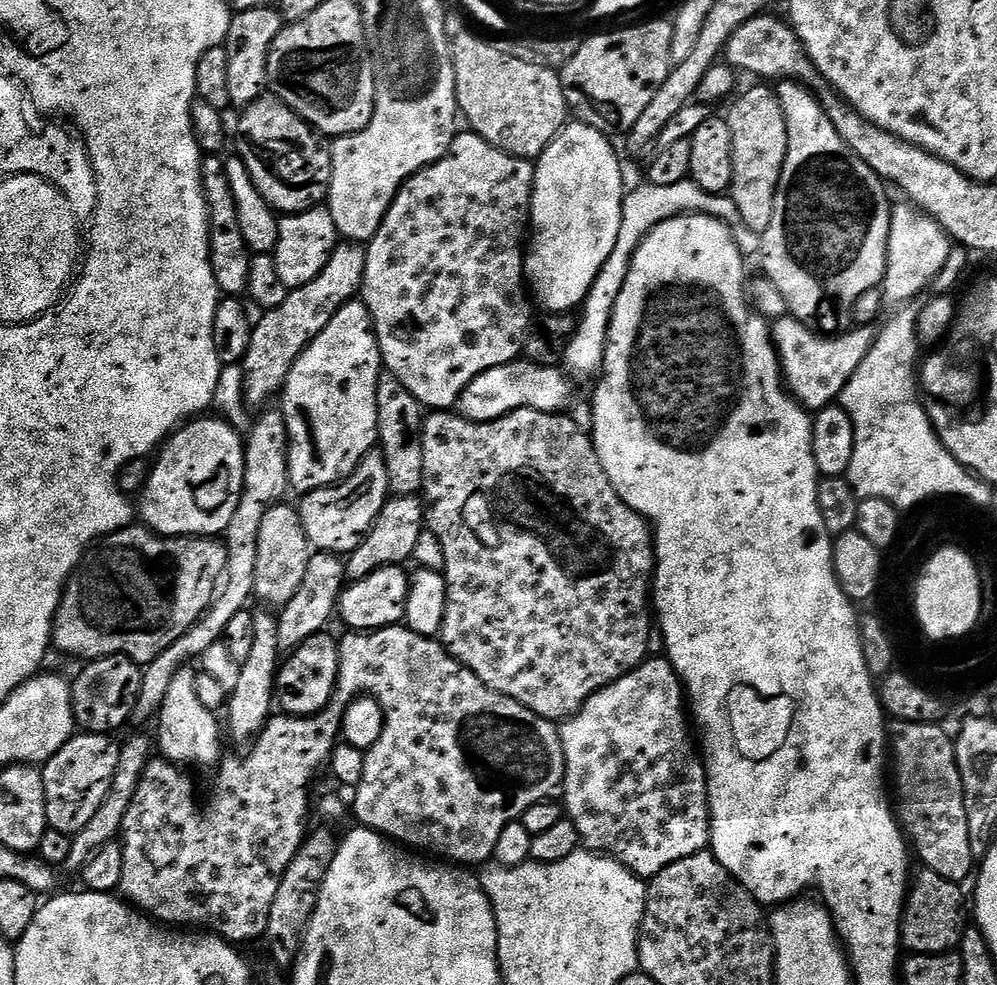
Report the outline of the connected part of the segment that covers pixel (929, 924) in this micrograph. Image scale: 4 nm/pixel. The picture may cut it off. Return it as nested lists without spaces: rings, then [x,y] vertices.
[[[924,870],[917,880],[915,877],[902,917],[902,944],[909,953],[939,956],[963,945],[964,933],[970,928],[970,908],[964,905],[964,892],[960,888],[963,887],[957,881],[947,880],[931,870]]]

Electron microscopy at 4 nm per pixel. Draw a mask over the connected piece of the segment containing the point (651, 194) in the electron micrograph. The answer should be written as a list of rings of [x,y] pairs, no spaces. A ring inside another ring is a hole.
[[[691,179],[676,182],[671,186],[654,186],[647,182],[641,184],[642,186],[633,191],[631,189],[625,195],[618,242],[615,243],[612,255],[603,270],[599,272],[594,286],[588,292],[588,297],[582,305],[584,318],[582,316],[579,319],[575,335],[565,345],[564,358],[578,374],[590,376],[596,373],[597,375],[603,369],[605,350],[608,348],[609,329],[612,326],[613,312],[617,308],[616,299],[624,288],[624,280],[628,276],[628,269],[631,268],[631,260],[635,256],[636,248],[650,229],[671,217],[694,212],[721,218],[735,215],[735,205],[729,197],[706,192]]]

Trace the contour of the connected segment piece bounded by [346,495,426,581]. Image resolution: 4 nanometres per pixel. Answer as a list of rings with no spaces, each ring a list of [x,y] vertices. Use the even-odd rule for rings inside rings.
[[[393,495],[384,503],[380,517],[363,542],[354,549],[346,560],[346,576],[349,581],[366,578],[379,568],[403,565],[416,555],[418,538],[426,531],[426,504],[416,496]]]

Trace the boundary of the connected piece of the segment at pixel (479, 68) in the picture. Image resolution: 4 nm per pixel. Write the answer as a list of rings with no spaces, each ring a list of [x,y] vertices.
[[[460,20],[453,22],[452,32],[450,49],[457,70],[457,102],[463,119],[465,121],[468,119],[467,127],[477,132],[486,142],[498,146],[504,152],[509,152],[511,156],[538,158],[570,120],[568,116],[570,96],[560,80],[559,71],[535,64],[530,59],[523,60],[504,48],[495,48],[494,45],[487,44]]]

